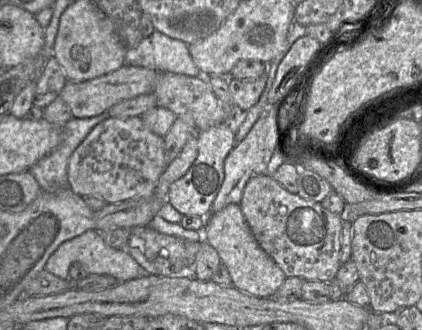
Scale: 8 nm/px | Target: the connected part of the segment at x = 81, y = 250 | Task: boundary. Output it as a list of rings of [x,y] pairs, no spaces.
[[[88,230],[63,242],[48,258],[44,268],[61,279],[68,279],[70,266],[75,262],[80,263],[87,274],[110,275],[118,283],[149,275],[127,252],[107,245],[97,230]]]

